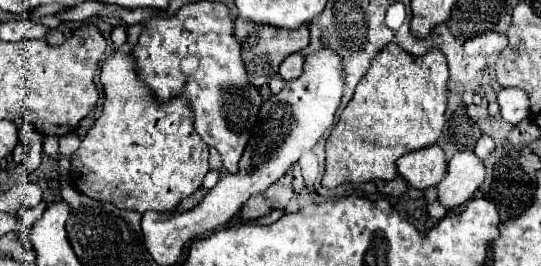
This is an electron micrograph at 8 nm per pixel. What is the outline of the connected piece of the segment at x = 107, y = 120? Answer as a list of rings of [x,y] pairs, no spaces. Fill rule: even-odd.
[[[111,55],[101,67],[103,85],[103,113],[81,139],[79,149],[71,155],[71,181],[81,193],[113,203],[119,209],[131,211],[173,211],[185,197],[201,187],[203,177],[209,171],[209,147],[193,129],[193,115],[185,95],[165,105],[155,103],[147,85],[139,81],[131,55]]]

